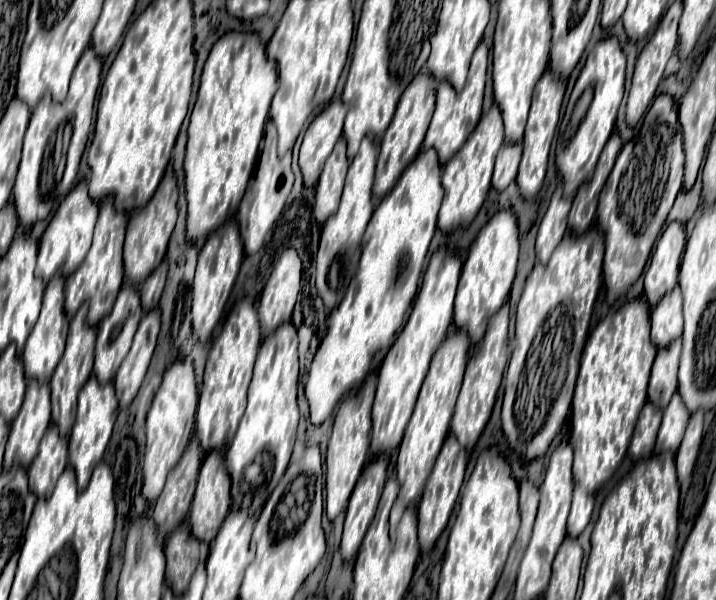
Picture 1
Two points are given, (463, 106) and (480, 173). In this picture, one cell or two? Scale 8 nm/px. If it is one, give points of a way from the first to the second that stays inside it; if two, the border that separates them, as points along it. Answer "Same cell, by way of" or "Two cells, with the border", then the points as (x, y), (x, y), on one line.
Two cells, with the border (442, 165), (446, 164), (455, 155), (455, 152), (458, 152), (459, 148), (463, 147), (465, 140), (474, 131), (482, 114)

